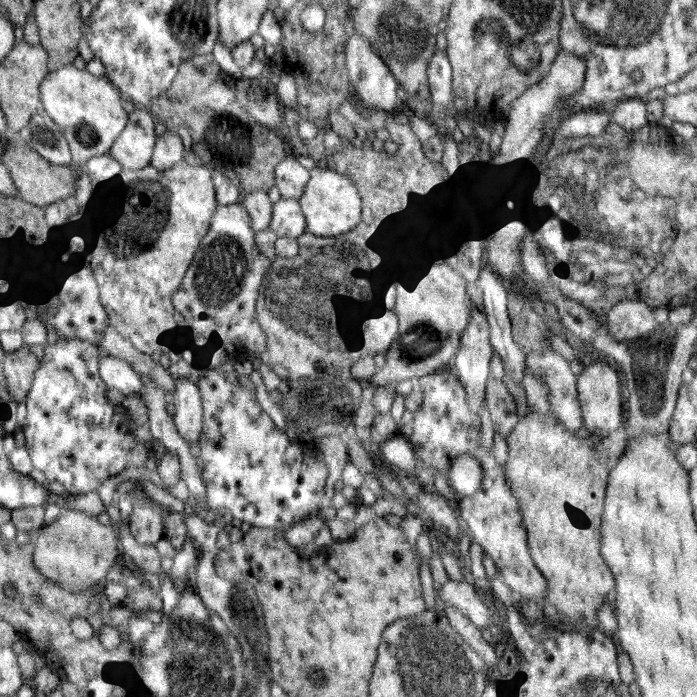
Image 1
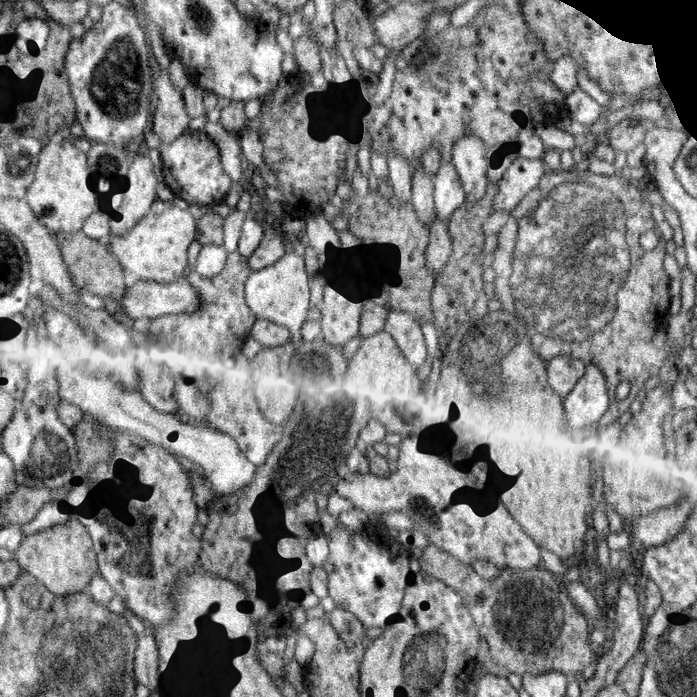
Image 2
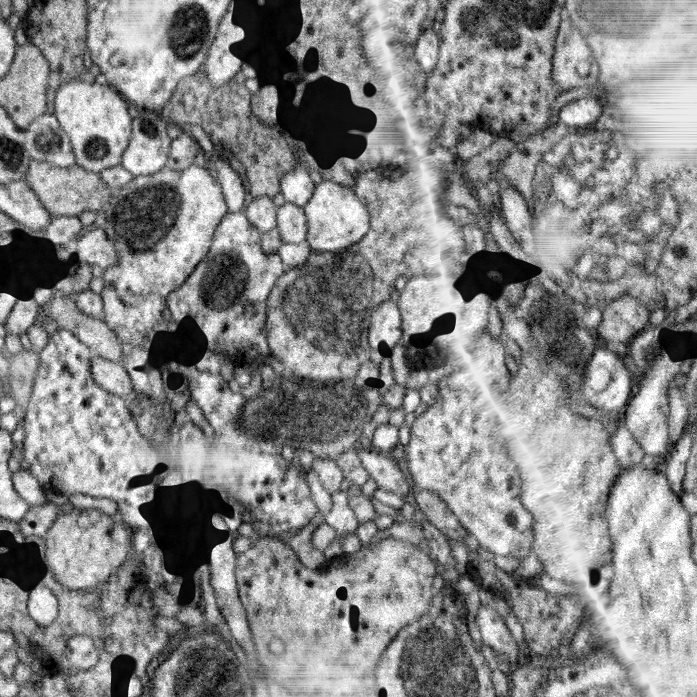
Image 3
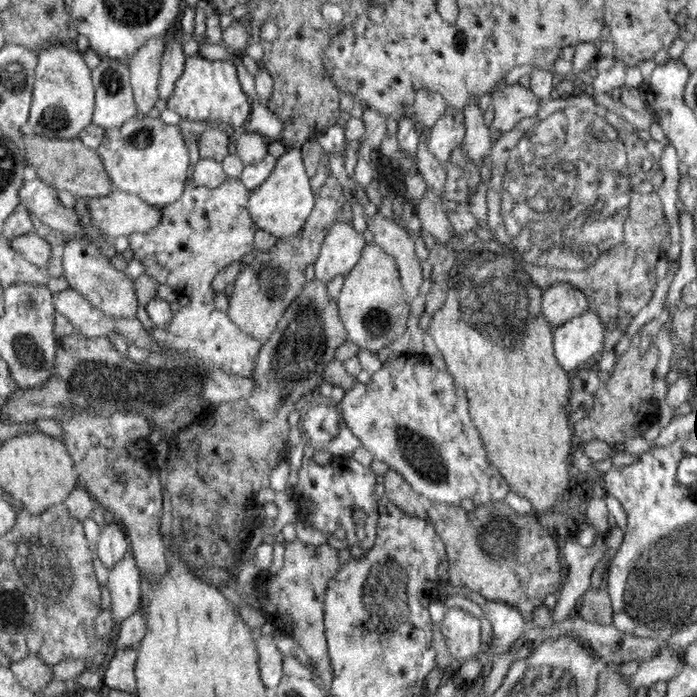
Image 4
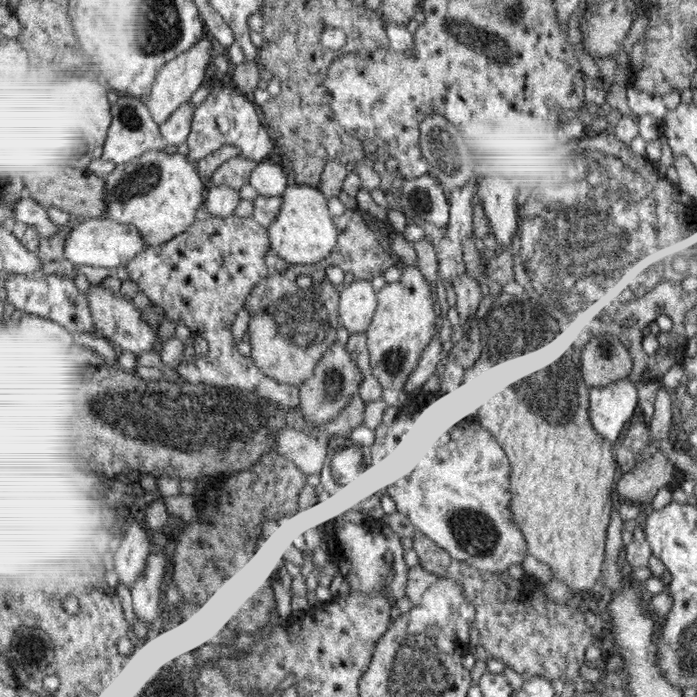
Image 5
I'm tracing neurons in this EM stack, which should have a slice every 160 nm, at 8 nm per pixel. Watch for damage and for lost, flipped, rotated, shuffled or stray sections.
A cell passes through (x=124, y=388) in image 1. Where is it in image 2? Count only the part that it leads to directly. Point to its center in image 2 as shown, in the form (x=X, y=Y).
(x=43, y=448)

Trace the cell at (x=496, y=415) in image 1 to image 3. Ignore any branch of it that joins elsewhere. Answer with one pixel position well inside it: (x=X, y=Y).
(x=490, y=352)

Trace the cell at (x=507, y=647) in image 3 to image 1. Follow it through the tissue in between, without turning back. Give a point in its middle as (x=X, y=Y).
(x=463, y=596)

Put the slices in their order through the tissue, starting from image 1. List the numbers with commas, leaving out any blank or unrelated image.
1, 3, 5, 4, 2

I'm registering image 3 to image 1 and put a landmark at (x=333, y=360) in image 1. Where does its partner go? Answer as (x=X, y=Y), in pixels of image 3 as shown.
(x=336, y=368)

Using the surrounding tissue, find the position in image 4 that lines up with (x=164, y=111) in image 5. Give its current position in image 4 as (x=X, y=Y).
(x=146, y=78)

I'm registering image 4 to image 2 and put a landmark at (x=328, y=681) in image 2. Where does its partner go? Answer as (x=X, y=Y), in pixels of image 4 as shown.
(x=296, y=598)

